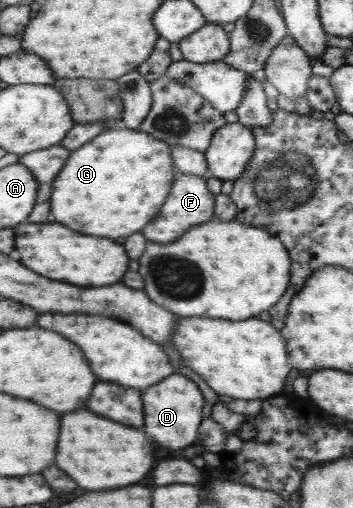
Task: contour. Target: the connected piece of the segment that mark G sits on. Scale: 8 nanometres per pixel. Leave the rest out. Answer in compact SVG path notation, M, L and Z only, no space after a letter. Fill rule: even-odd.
M107 129L72 150L65 167L52 181L51 219L86 235L128 237L154 219L170 195L175 174L170 146L165 141L139 129Z

